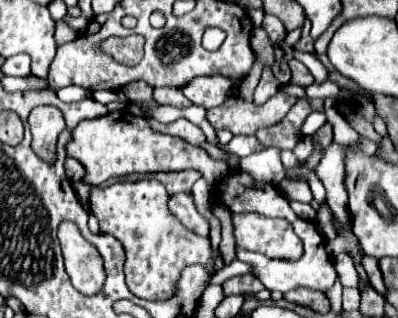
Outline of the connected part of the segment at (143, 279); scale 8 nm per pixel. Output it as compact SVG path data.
M122 180L106 188L92 188L90 208L100 220L100 232L116 236L126 250L126 284L134 296L142 300L168 300L176 292L180 280L180 270L190 264L204 264L210 272L212 268L212 246L210 238L196 236L186 226L182 226L168 210L164 202L168 196L166 188L154 180Z

